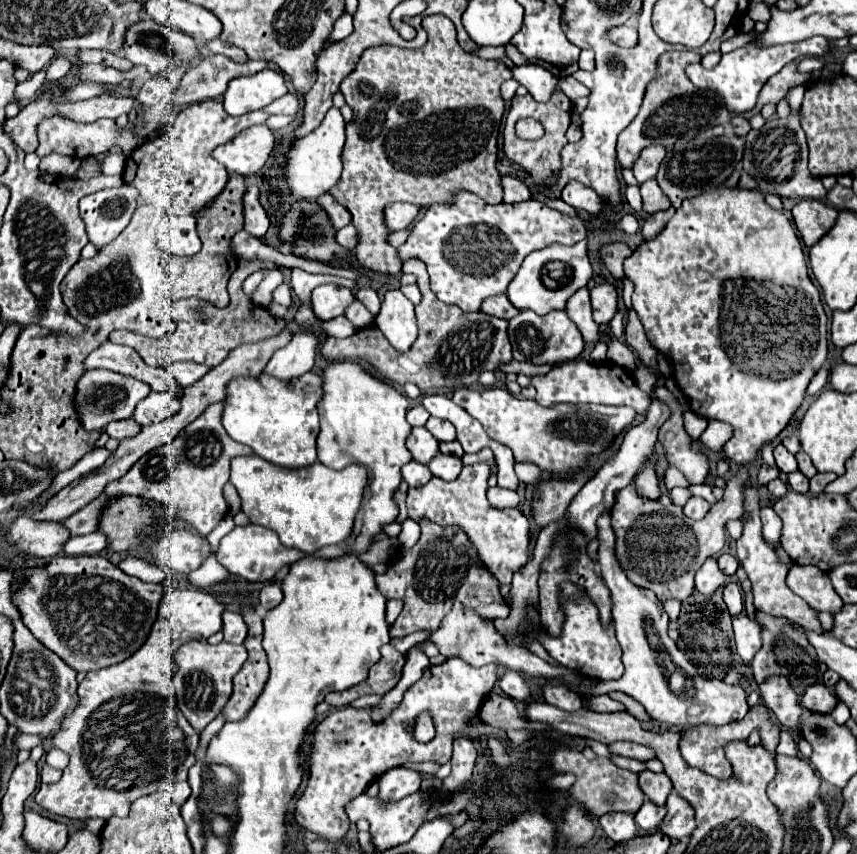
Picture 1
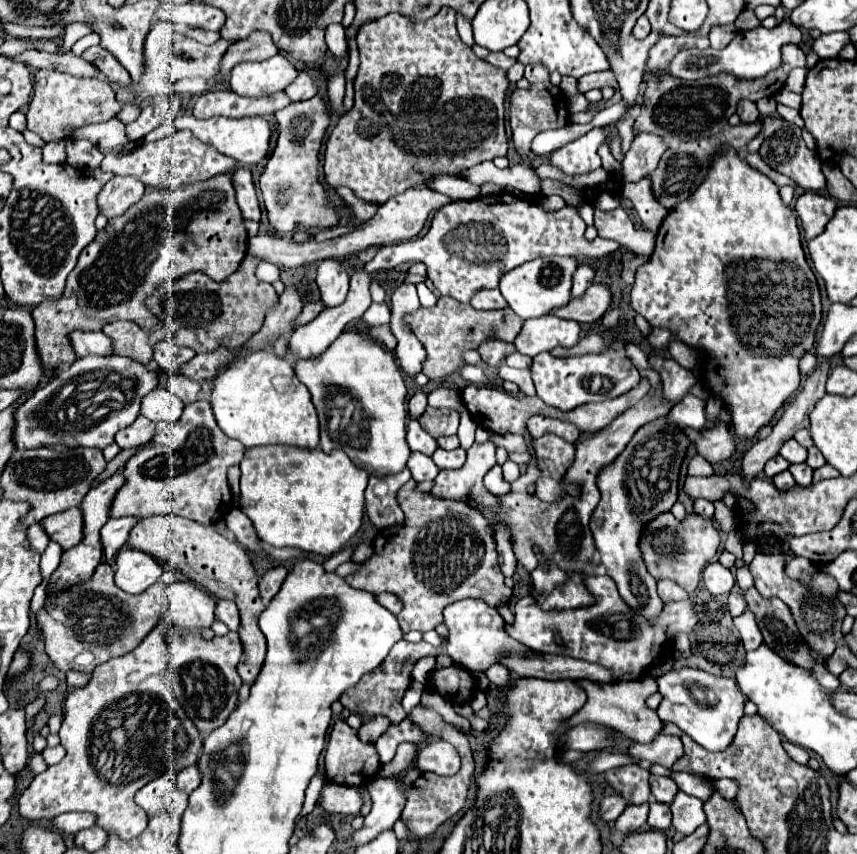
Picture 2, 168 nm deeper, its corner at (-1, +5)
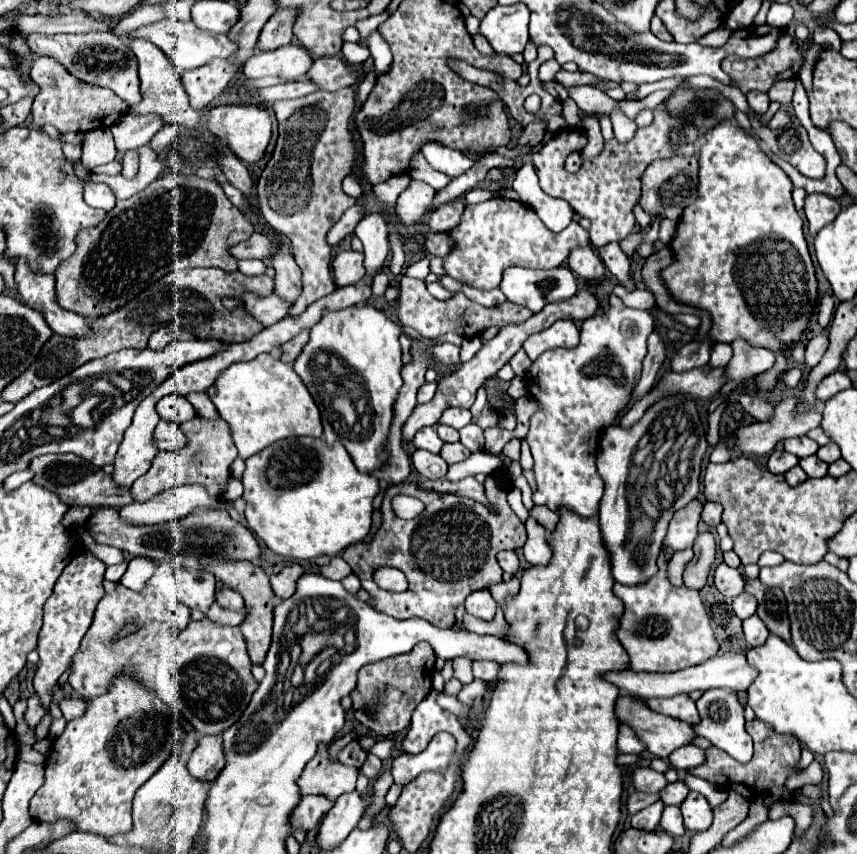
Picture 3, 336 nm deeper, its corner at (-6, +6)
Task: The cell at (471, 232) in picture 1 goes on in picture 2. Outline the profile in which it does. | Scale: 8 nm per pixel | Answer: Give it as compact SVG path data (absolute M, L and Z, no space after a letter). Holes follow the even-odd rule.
M509 193L489 195L489 197L477 197L473 201L455 201L449 205L443 205L431 219L431 227L427 234L398 245L385 245L379 249L379 253L369 261L365 267L369 273L381 271L381 269L393 269L401 263L424 262L427 267L427 277L433 282L434 287L441 295L449 295L461 303L469 303L471 297L481 289L497 289L503 273L519 267L525 261L531 261L535 257L547 257L547 255L571 255L571 257L589 257L589 259L601 259L609 253L619 249L619 243L605 241L601 237L587 241L583 237L587 225L579 215L577 207L565 205L557 211L547 211L541 205L515 197Z

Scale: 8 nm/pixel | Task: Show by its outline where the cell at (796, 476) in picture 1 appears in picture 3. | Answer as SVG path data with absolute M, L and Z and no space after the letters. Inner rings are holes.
M816 454L808 458L800 458L800 466L808 474L808 478L822 478L828 474L828 464L824 464Z

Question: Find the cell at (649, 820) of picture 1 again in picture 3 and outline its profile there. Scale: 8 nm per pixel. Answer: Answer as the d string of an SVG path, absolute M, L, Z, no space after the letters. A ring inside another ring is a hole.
M666 806L662 820L660 820L660 828L664 832L668 832L670 836L684 836L686 828L682 824L682 812L678 806Z

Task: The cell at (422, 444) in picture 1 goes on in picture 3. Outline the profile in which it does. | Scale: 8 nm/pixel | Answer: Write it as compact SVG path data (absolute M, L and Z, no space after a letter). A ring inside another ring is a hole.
M426 426L426 428L422 428L422 430L416 434L416 438L414 438L414 446L416 446L416 448L424 448L424 450L428 450L428 452L432 452L432 454L438 454L440 448L442 448L442 444L444 444L444 442L438 438L436 426Z

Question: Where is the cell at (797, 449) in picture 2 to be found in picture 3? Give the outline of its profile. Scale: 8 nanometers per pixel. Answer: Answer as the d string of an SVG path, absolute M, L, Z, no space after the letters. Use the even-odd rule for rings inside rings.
M802 436L802 438L788 438L784 440L784 448L792 454L796 454L798 458L804 458L804 456L812 456L818 452L818 444L814 440L810 440L808 436Z

